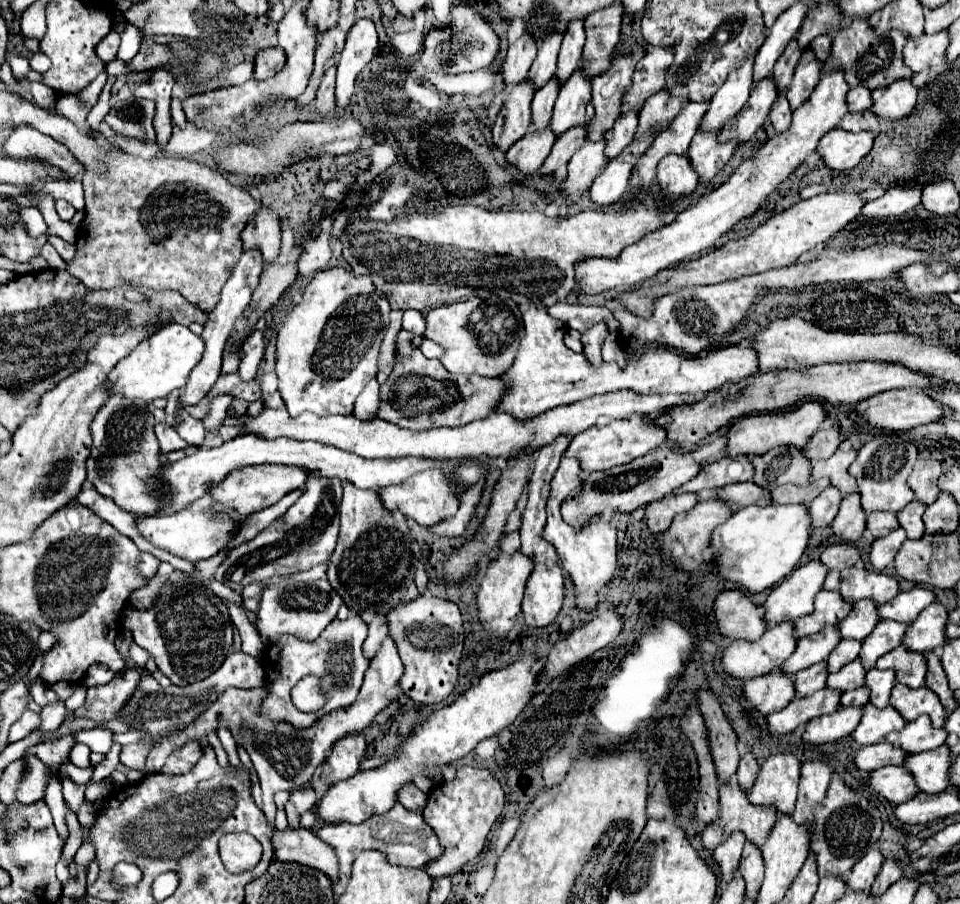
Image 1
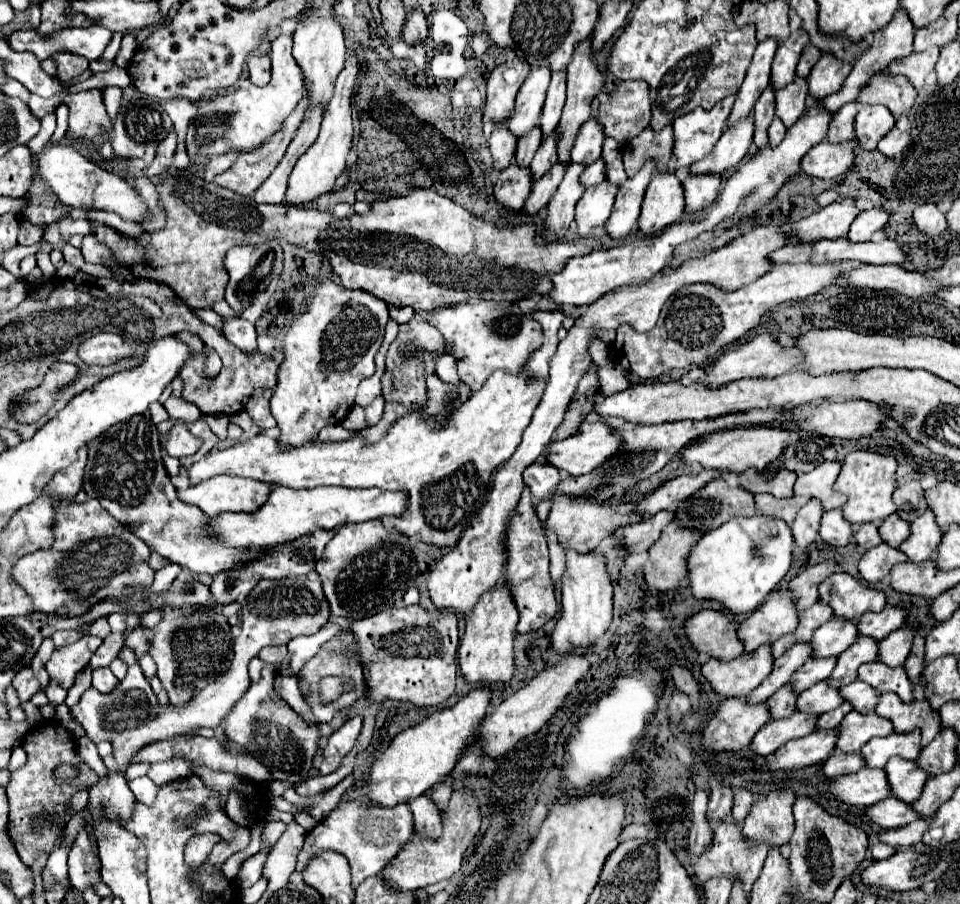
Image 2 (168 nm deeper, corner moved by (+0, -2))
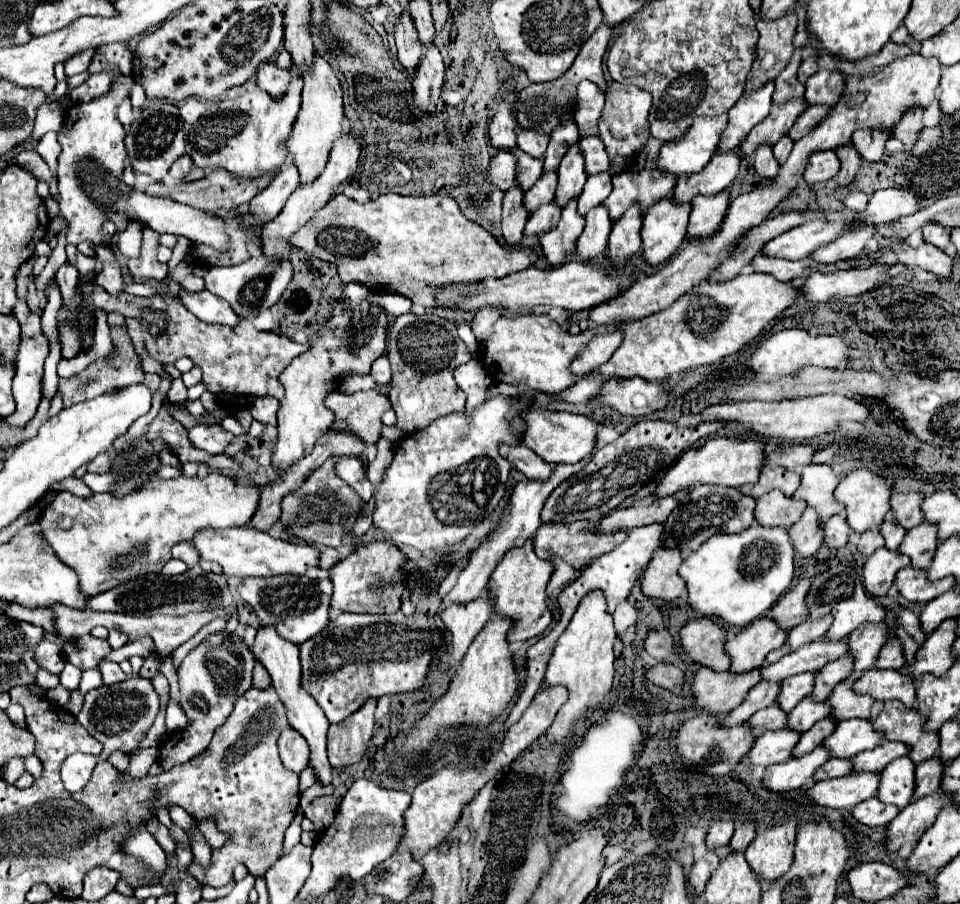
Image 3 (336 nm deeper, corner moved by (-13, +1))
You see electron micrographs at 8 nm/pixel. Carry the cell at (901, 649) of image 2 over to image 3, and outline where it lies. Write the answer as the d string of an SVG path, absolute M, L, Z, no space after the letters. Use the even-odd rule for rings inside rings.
M891 639L889 643L885 643L883 651L879 651L879 659L875 661L875 667L877 669L901 669L903 665L905 665L903 649L897 639Z

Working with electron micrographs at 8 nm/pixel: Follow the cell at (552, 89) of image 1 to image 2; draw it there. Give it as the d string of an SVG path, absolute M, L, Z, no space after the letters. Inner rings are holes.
M534 126L534 130L530 130L530 134L526 134L526 138L518 140L518 150L516 150L516 164L526 166L532 162L534 152L538 150L542 142L542 132L540 126Z

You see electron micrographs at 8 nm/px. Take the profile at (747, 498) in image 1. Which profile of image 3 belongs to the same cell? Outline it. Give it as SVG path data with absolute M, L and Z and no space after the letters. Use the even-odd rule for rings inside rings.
M695 485L687 499L671 511L667 521L663 523L663 547L667 549L679 549L681 553L685 551L695 551L699 545L705 543L711 535L717 533L739 533L755 521L753 517L755 511L755 499L743 495L735 487L723 487L723 485Z

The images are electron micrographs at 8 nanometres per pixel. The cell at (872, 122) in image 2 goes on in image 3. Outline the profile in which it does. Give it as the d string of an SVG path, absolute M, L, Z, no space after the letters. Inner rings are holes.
M859 129L853 133L851 143L855 143L855 149L859 155L869 163L879 163L885 151L885 141L889 139L891 131L865 131Z

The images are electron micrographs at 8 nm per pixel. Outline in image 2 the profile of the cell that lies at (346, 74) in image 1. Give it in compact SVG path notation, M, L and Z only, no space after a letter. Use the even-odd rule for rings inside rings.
M350 54L346 58L344 70L340 72L340 76L336 80L334 96L326 106L320 136L308 148L308 152L296 162L296 166L294 166L292 174L290 174L288 192L286 192L286 206L310 202L310 200L314 200L314 198L318 198L322 194L328 194L334 188L336 180L340 178L340 174L342 174L342 170L346 166L346 156L348 156L350 146L352 146L352 98L356 94L356 80L358 80L360 70L362 70L362 64L360 64L358 56Z

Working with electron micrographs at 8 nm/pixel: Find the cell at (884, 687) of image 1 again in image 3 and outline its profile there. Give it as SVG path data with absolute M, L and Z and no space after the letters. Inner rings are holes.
M839 683L835 691L831 691L831 695L827 697L827 707L831 707L829 719L835 721L853 719L853 717L867 719L871 705L873 699L869 695L855 695L847 683Z

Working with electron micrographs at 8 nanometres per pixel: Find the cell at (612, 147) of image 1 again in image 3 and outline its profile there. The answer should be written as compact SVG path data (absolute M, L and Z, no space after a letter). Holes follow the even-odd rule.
M599 173L599 175L589 175L583 193L577 199L579 215L587 215L587 211L595 205L601 205L607 195L611 193L611 175L609 173Z

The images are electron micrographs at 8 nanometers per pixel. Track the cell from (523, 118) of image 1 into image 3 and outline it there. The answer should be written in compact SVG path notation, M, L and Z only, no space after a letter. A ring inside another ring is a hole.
M499 151L489 161L489 167L485 171L485 179L487 179L487 183L501 189L503 193L509 191L513 181L515 181L515 157L513 157L513 153L511 151Z

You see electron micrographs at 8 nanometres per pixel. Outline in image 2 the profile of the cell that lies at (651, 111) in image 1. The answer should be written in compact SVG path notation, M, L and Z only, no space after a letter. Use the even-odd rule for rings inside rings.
M672 124L664 126L658 132L652 130L652 128L642 130L636 138L622 144L626 174L632 178L642 168L646 158L656 158L658 160L658 170L666 170L668 160L672 156L672 144L674 144Z

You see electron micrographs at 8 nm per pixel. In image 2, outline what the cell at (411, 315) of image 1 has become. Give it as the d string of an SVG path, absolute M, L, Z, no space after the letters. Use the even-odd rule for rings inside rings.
M388 306L388 310L390 310L390 316L396 322L400 322L400 324L406 324L406 322L410 322L414 318L414 310L412 308L394 308L394 306Z

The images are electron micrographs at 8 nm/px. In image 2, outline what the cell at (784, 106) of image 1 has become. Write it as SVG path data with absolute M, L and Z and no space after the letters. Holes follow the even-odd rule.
M774 118L774 122L770 124L770 130L768 130L768 136L770 136L770 144L772 146L778 146L782 140L784 140L784 134L786 134L786 126L780 118Z

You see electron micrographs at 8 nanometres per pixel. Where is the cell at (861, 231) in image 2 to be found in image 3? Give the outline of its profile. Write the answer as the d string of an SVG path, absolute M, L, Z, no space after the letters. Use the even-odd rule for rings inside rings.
M863 227L859 231L849 231L847 235L841 235L839 239L835 239L835 243L827 243L827 247L819 247L819 251L811 253L811 259L815 263L837 263L837 261L849 261L853 257L857 257L865 243L873 237L873 229L871 227Z

